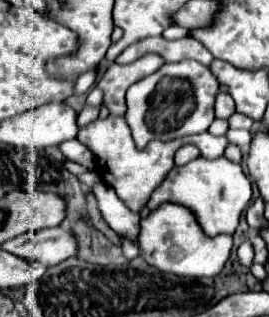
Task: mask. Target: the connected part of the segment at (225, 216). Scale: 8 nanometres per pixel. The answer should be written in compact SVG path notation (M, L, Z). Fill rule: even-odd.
M199 156L185 166L175 166L165 176L161 186L157 186L157 190L153 190L149 198L149 210L155 210L163 202L183 204L189 210L193 210L207 236L217 236L217 234L235 232L239 224L239 216L247 208L249 200L251 200L251 182L245 176L241 164L235 164L225 156L215 160L207 160Z

